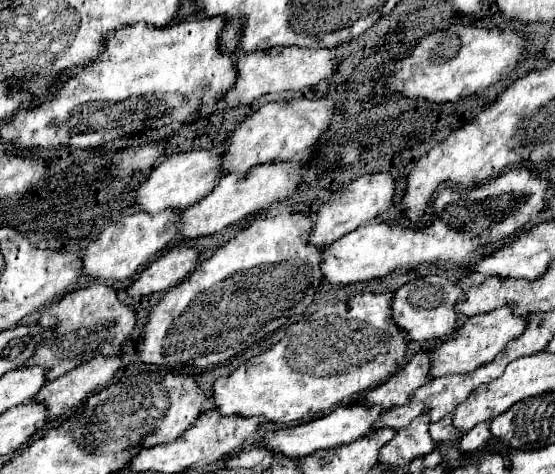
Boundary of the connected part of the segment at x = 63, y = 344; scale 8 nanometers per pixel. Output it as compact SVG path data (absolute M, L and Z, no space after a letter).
M88 285L84 289L76 289L66 293L58 303L48 305L38 321L42 327L56 327L52 335L46 337L44 347L32 355L28 365L44 365L50 369L48 377L56 379L66 371L72 371L80 363L86 363L94 355L112 355L120 349L120 345L130 339L136 325L136 311L130 305L120 303L116 289L108 285Z

